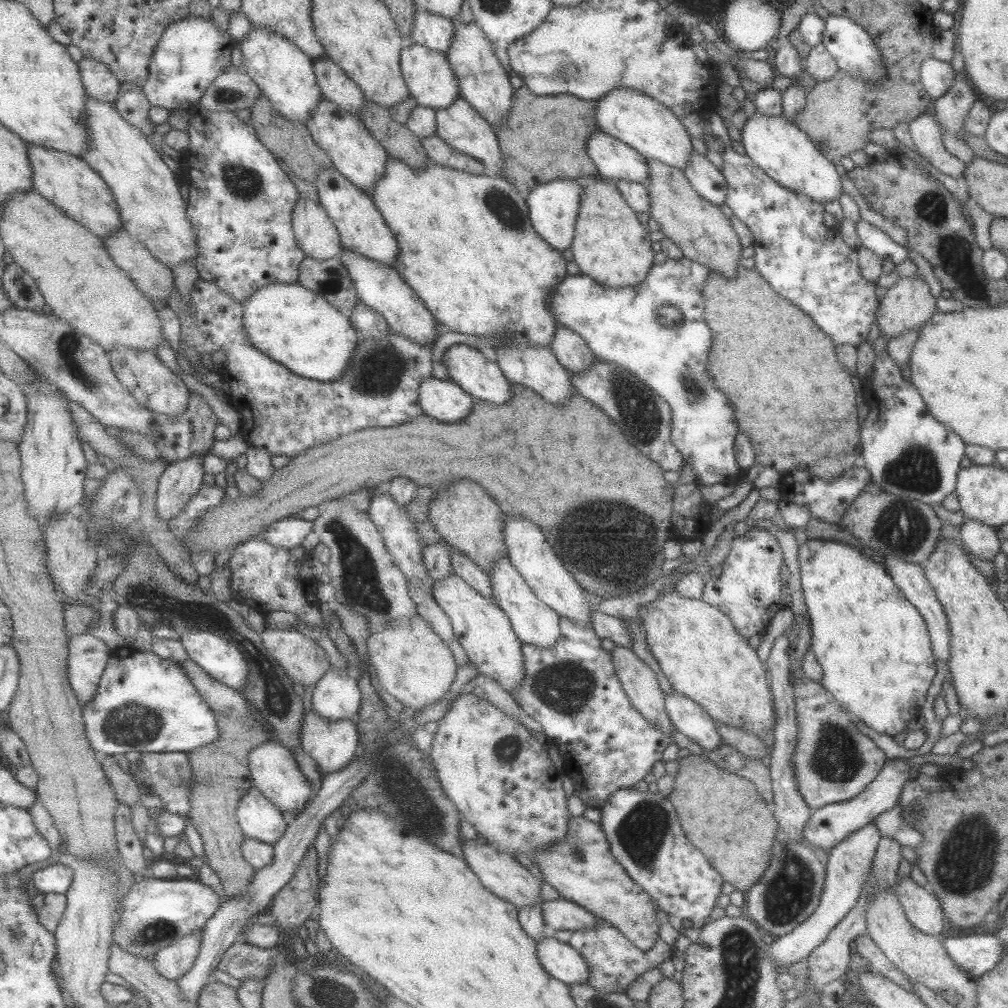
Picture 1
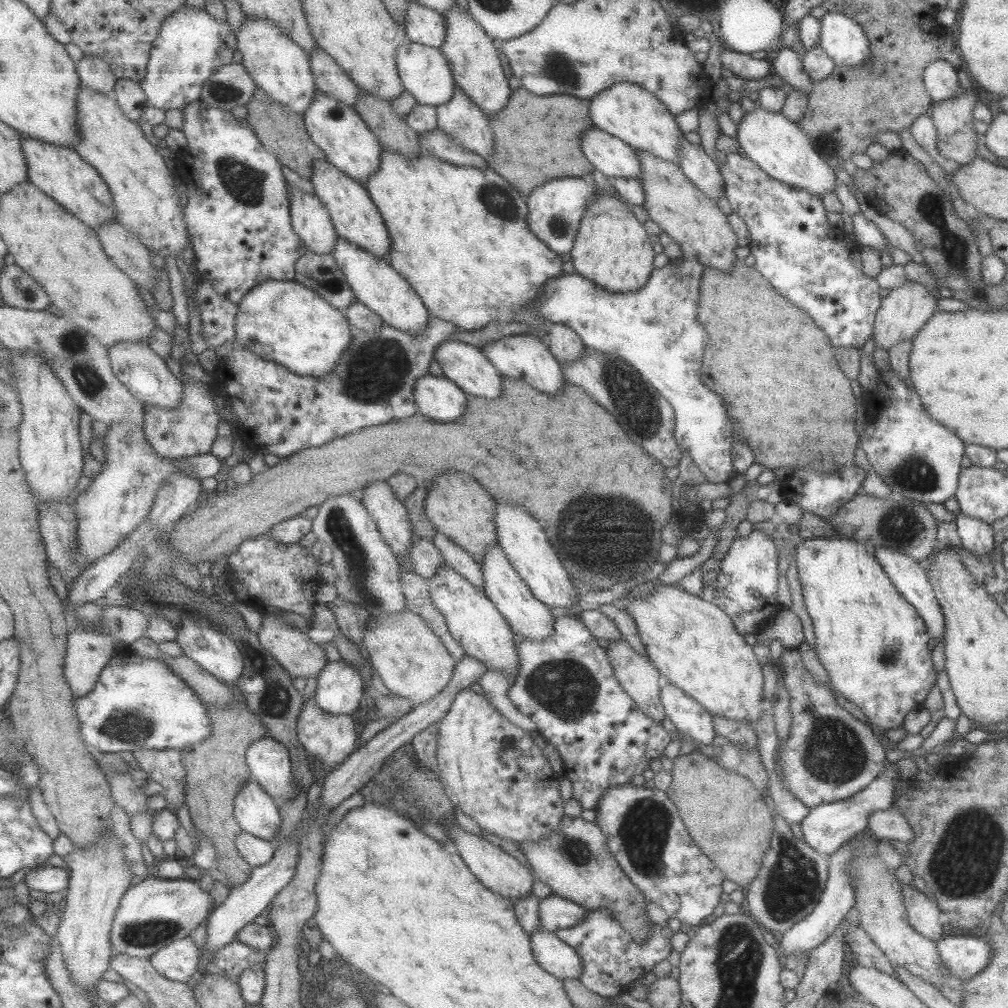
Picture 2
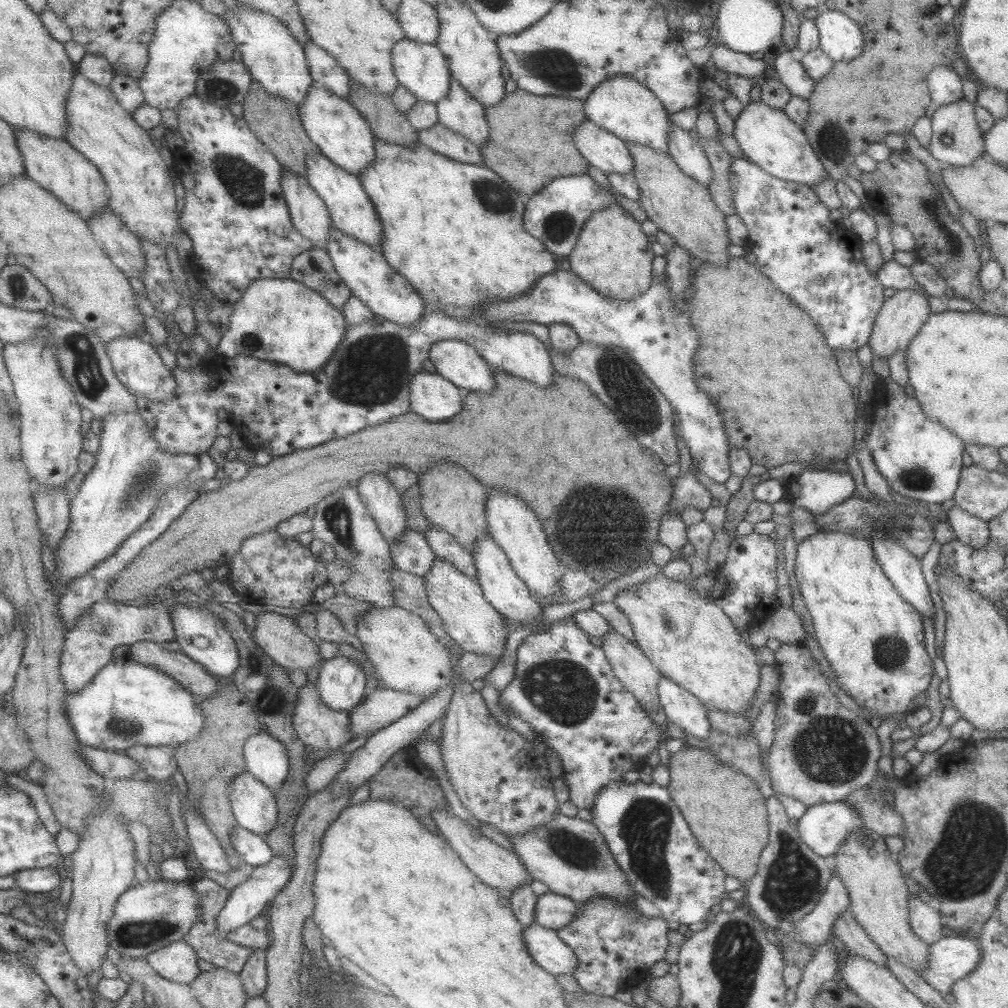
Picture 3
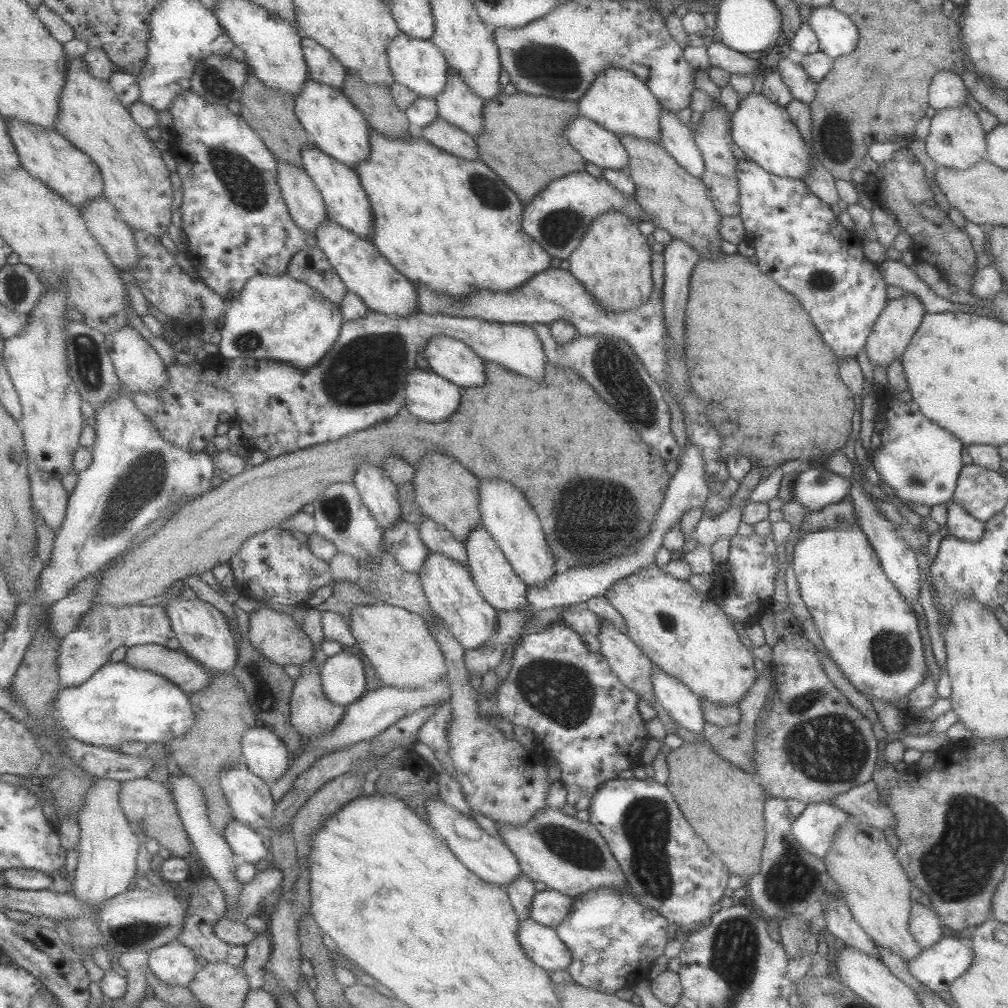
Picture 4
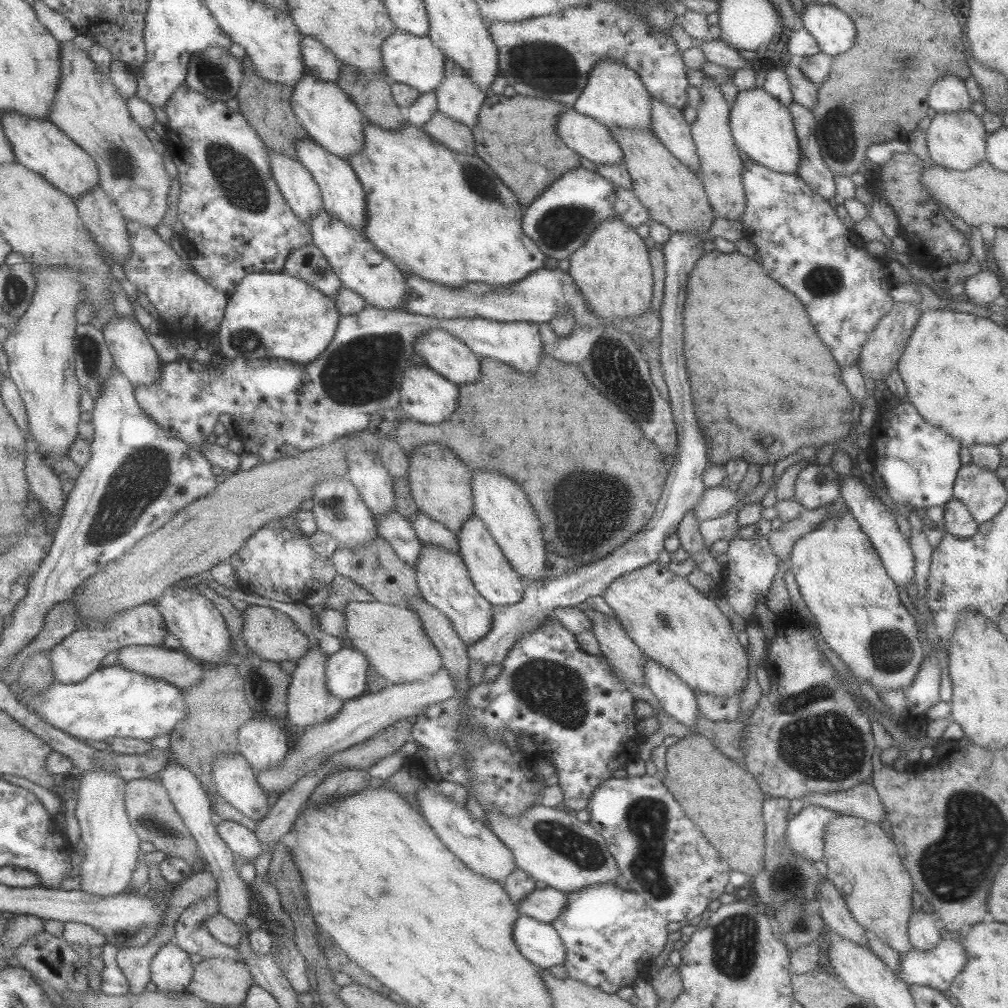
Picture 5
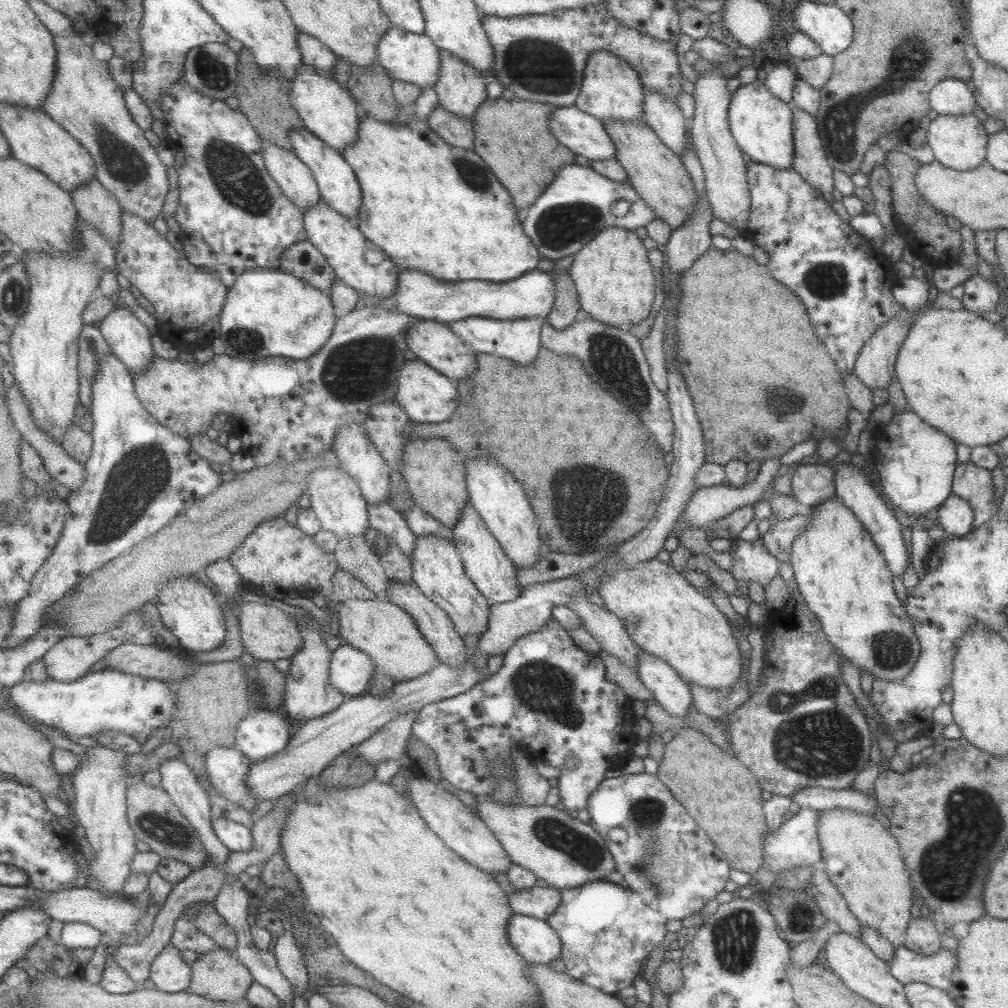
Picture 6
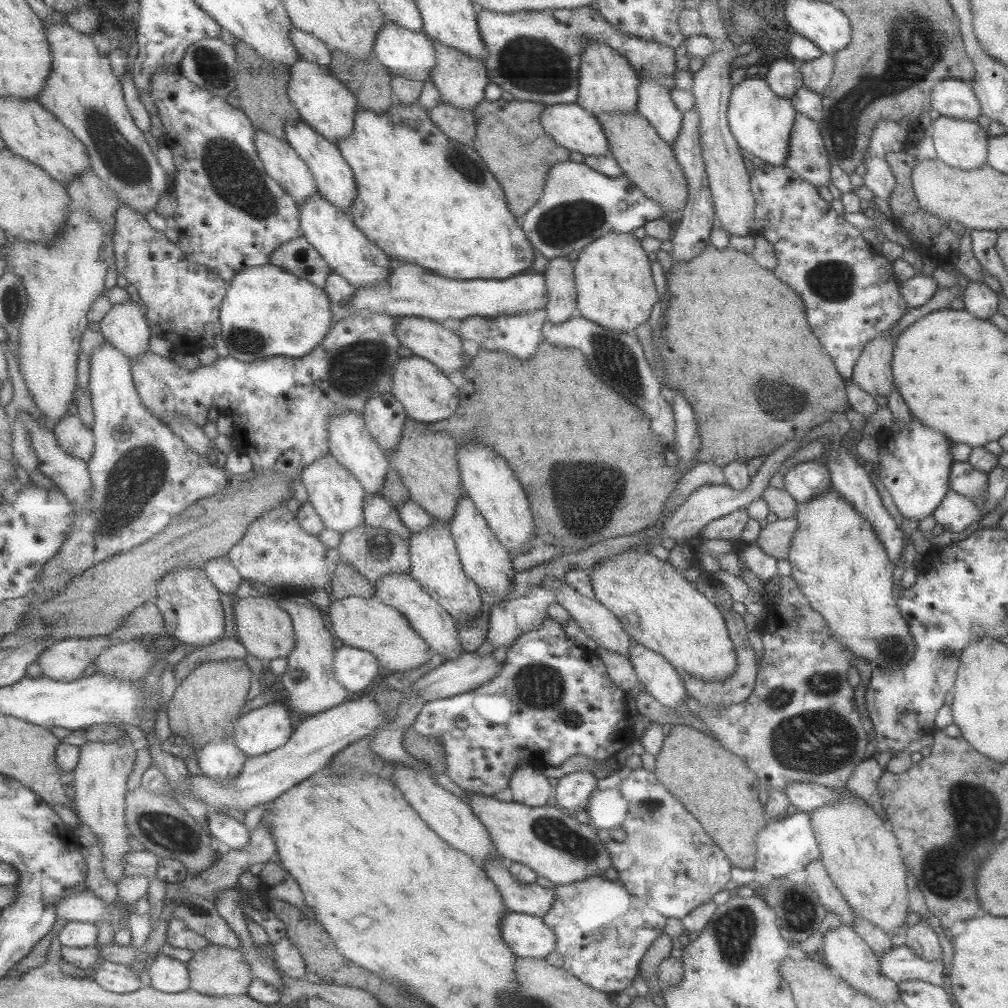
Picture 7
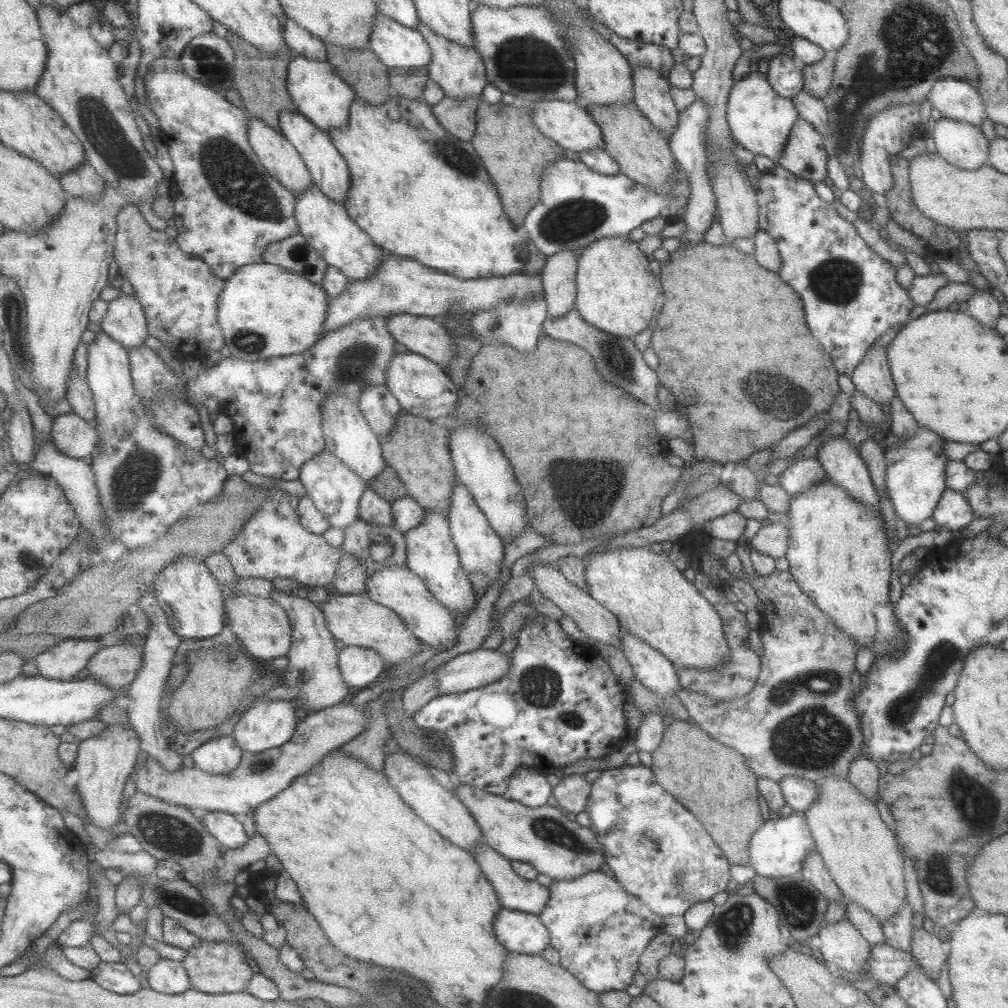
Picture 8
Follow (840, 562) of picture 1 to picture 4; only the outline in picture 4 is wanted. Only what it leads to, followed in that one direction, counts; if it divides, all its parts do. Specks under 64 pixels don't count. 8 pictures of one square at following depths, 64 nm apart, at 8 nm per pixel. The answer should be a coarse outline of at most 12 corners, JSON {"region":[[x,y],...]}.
{"region":[[857,523],[789,552],[827,656],[894,706],[927,673],[916,606]]}

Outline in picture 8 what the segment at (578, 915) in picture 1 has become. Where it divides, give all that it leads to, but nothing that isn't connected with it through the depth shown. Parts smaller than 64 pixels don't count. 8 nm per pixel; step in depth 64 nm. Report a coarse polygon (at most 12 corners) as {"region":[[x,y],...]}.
{"region":[[487,841],[472,850],[503,907],[540,916],[550,888]]}

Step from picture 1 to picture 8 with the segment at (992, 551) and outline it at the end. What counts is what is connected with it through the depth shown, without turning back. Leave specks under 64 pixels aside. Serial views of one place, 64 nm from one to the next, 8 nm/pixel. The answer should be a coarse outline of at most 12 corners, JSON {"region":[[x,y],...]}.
{"region":[[945,487],[930,518],[959,531],[975,519],[964,493]]}

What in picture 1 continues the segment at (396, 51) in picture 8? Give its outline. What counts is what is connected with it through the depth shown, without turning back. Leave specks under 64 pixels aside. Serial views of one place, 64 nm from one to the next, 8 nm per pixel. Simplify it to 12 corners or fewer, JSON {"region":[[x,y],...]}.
{"region":[[413,43],[402,73],[418,105],[441,110],[462,96],[440,50]]}

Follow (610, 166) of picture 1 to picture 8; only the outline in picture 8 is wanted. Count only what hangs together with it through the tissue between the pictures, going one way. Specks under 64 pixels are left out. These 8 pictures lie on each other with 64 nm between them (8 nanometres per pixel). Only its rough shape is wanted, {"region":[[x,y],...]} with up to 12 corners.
{"region":[[578,101],[532,102],[543,135],[577,153],[603,150],[601,127]]}

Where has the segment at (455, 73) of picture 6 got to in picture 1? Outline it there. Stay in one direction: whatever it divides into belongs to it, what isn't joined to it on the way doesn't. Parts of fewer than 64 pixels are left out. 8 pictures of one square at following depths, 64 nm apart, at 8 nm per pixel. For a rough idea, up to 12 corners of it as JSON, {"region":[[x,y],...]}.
{"region":[[463,96],[437,112],[439,138],[505,175],[501,143]]}

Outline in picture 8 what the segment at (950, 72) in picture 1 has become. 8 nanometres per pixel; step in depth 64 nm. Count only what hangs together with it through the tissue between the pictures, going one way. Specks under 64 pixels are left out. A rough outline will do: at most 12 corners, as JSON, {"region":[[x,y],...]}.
{"region":[[939,77],[928,99],[942,118],[980,126],[979,93],[957,77]]}

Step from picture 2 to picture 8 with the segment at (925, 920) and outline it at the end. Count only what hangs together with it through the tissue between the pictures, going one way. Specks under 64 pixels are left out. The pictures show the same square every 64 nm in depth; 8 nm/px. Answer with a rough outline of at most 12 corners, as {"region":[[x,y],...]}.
{"region":[[914,928],[911,955],[937,981],[946,961],[938,935]]}

